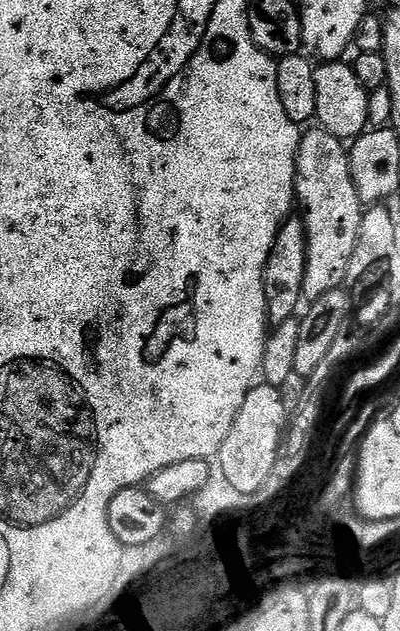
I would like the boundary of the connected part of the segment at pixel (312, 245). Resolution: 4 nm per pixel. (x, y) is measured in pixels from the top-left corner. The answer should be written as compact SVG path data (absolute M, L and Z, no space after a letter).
M322 129L314 130L302 132L295 162L295 198L307 231L307 272L303 285L303 299L307 301L344 286L365 212L353 185L351 157L344 140Z

